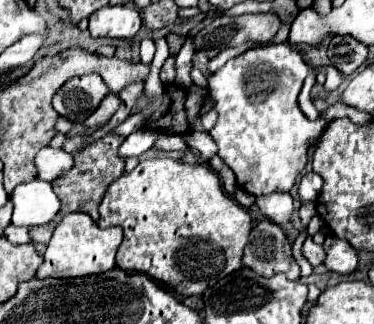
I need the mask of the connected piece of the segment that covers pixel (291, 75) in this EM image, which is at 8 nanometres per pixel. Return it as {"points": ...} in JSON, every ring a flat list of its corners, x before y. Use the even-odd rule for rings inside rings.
{"points":[[282,43,250,49,210,75,208,93,218,113,210,135,218,145,218,157,234,171,242,191,258,197,292,189,306,165,310,141,318,139,328,123,324,119,308,121,296,101,310,71,317,74,320,70,326,73,328,91,340,86,342,75,333,65,312,68,296,49]]}

